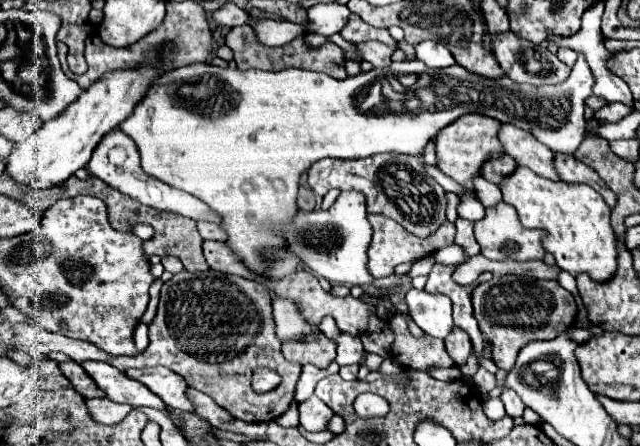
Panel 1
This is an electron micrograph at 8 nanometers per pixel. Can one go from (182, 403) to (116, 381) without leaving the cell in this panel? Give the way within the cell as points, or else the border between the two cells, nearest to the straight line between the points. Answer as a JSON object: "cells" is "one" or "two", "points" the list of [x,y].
{"cells":"two","points":[[124,372],[127,377],[139,381],[146,388],[149,388],[158,398],[161,398],[166,403],[166,406]]}

